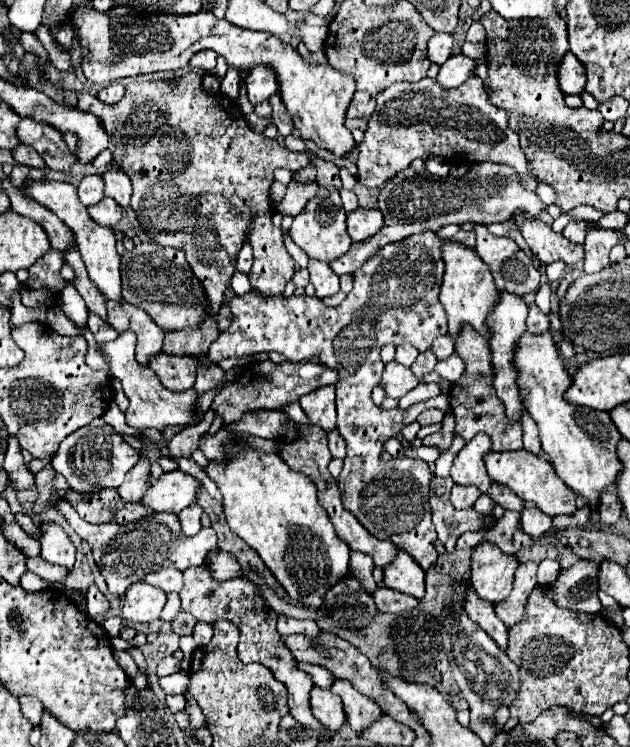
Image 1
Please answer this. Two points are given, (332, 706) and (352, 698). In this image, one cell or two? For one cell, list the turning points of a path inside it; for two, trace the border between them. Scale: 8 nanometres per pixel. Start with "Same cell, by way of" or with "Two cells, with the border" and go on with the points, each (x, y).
Two cells, with the border (329, 689), (332, 693), (339, 695), (339, 698), (341, 698), (346, 710), (347, 722)

